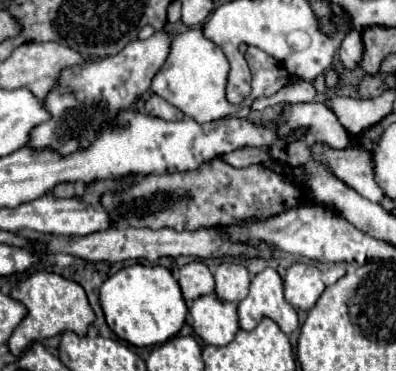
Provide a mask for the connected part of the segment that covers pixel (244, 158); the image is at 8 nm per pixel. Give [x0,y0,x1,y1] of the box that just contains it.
[220,147,270,167]

